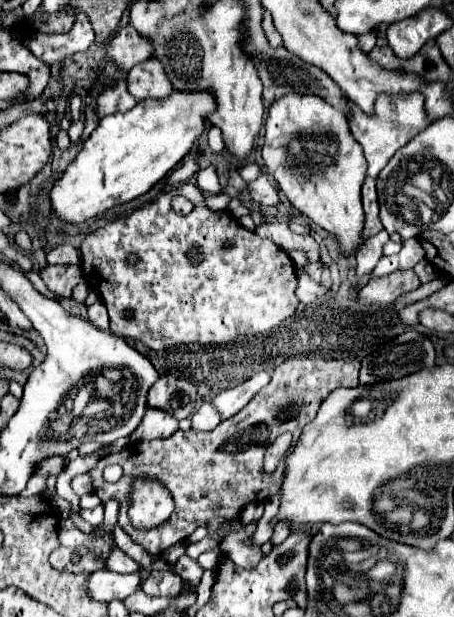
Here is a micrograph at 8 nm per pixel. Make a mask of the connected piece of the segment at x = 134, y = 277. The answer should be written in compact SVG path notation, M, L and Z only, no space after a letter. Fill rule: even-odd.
M185 183L185 185L177 187L177 189L171 189L169 193L159 195L157 201L153 201L151 205L145 205L145 207L137 209L131 217L113 221L113 223L109 223L109 225L105 225L103 229L97 229L97 231L93 231L93 233L87 235L87 239L85 239L83 245L81 245L81 251L83 251L83 269L85 269L87 279L91 281L93 289L95 289L97 293L101 293L103 303L105 303L107 309L109 309L109 321L111 321L111 331L113 331L113 333L117 333L117 335L121 335L121 337L127 337L127 339L133 339L133 341L141 341L141 343L145 343L149 349L163 351L163 349L167 349L167 347L171 347L171 345L179 345L179 343L233 341L237 335L257 335L257 333L263 333L263 331L269 331L269 329L277 327L281 321L285 321L287 317L295 315L295 309L297 309L297 305L299 305L299 299L297 299L297 295L295 295L297 273L295 273L295 265L293 265L291 257L289 257L283 249L275 247L273 241L261 239L257 233L243 229L243 227L239 225L239 221L237 221L231 213L225 213L225 211L209 211L209 209L205 209L201 203L203 203L203 193L201 193L195 185ZM175 195L187 197L187 199L195 205L195 209L193 209L189 215L175 213L173 207L171 207L171 199L173 199ZM195 245L197 245L197 255L191 257L189 251L191 251ZM129 253L137 253L137 255L139 255L139 263L133 265L133 267L127 265L127 261L125 261ZM125 311L131 311L133 317L131 317L131 319L125 317Z

